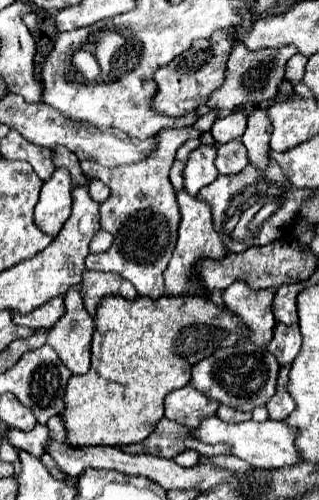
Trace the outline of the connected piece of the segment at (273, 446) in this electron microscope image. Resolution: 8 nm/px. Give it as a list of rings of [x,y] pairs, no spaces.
[[[212,415],[208,419],[204,419],[196,429],[192,429],[192,435],[208,445],[216,445],[216,443],[224,443],[230,447],[230,455],[248,461],[252,467],[266,467],[266,469],[274,469],[274,467],[284,467],[284,465],[292,465],[302,461],[296,447],[294,447],[294,439],[296,439],[296,429],[288,427],[284,421],[264,421],[264,423],[256,423],[256,421],[244,421],[244,423],[226,423],[222,419],[218,419],[218,415]]]

